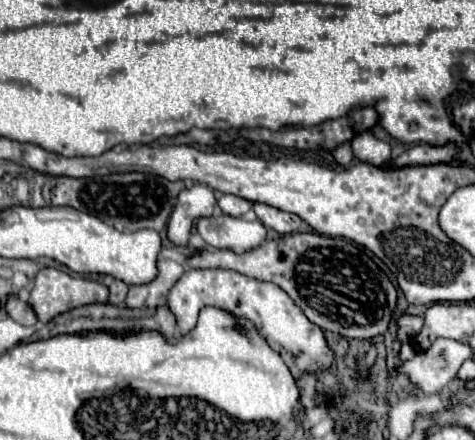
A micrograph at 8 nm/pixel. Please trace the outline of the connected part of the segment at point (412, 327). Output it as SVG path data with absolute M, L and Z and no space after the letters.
M401 316L397 320L397 324L399 324L399 340L409 342L421 330L423 318L419 318L419 316Z

